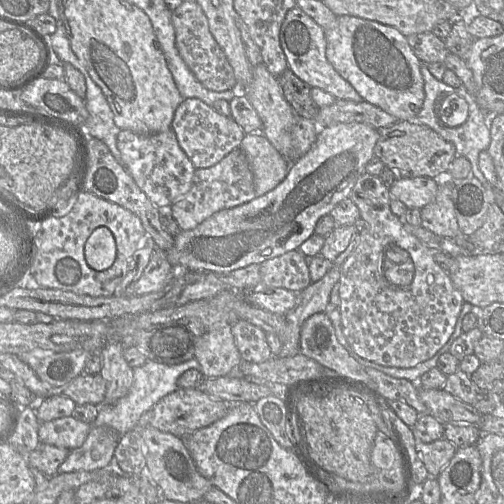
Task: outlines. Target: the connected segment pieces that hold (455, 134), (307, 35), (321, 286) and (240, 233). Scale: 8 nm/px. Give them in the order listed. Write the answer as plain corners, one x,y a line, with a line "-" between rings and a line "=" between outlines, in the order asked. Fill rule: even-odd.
421,63
420,70
424,81
425,98
416,121
427,125
443,139
453,143
456,154
469,160
472,169
471,175
477,178
487,190
493,192
492,186
478,166
480,152
487,151
490,145
489,121
493,115
486,114
463,86
454,88
445,84
442,80
436,79
429,72
425,63
=
299,7
290,9
281,25
280,46
286,57
288,69
309,87
320,88
336,99
363,101
358,92
333,68
326,58
325,29
320,27
=
332,265
323,278
317,282
312,282
308,287
299,293
298,301
295,307
284,315
286,326
283,337
280,338
282,347
280,355
274,357
290,357
296,355
299,352
300,331
303,323
311,315
317,312
326,312
326,310
328,310
331,290
335,283
339,281
339,278
340,266
=
337,123
329,126
323,126
319,129
316,141
310,150
299,159
291,163
289,172
285,179
276,186
273,190
262,196
257,196
251,201
242,205
221,210
196,226
192,230
181,231
174,238
174,245
166,251
166,256
169,263
178,271
210,271
210,272
230,272
240,268
247,267
251,264
261,264
267,260
273,259
286,252
298,250
300,245
314,234
314,229
317,221
330,211
342,200
349,198
350,192
354,187
358,178
365,173
366,164
374,157
374,146
379,138
377,129
363,123

